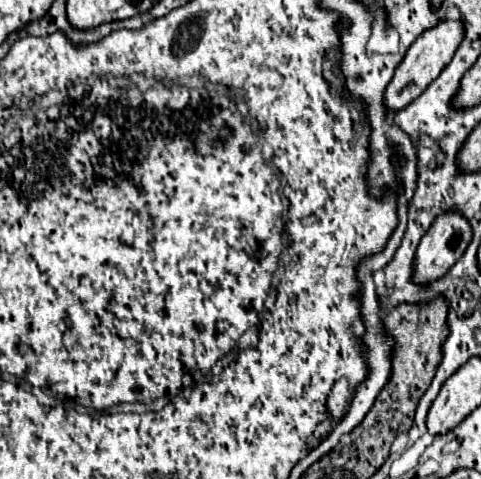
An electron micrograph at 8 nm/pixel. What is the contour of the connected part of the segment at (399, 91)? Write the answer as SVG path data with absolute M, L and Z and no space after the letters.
M442 20L438 22L434 28L426 30L424 34L420 34L416 38L416 42L410 46L410 50L406 52L402 64L396 68L396 74L392 78L392 82L386 88L384 94L384 102L388 106L388 110L402 110L404 106L408 106L414 98L418 98L426 86L438 78L438 74L444 70L444 66L452 60L456 48L460 46L464 38L464 26L462 20Z

